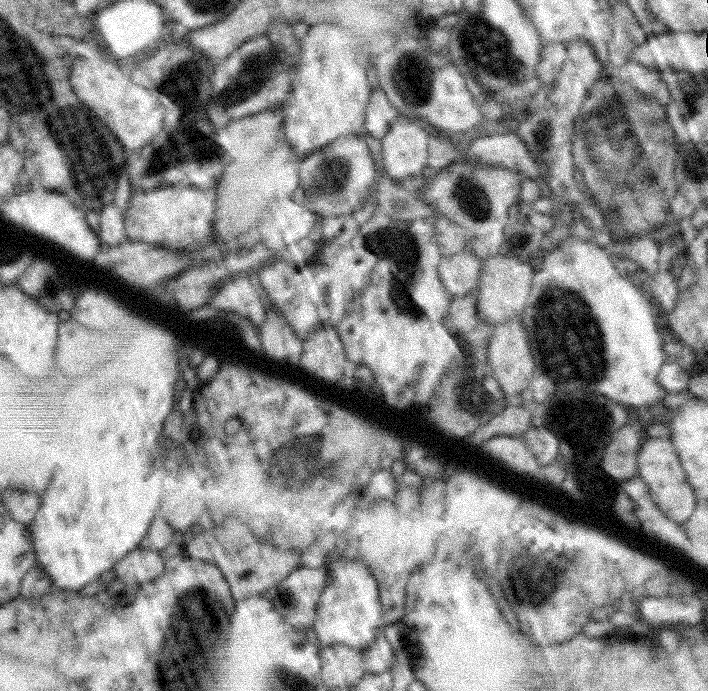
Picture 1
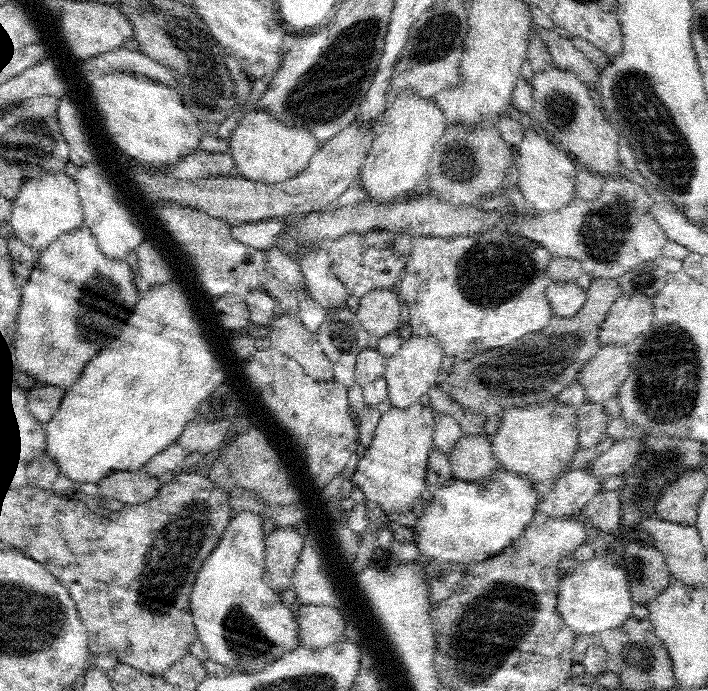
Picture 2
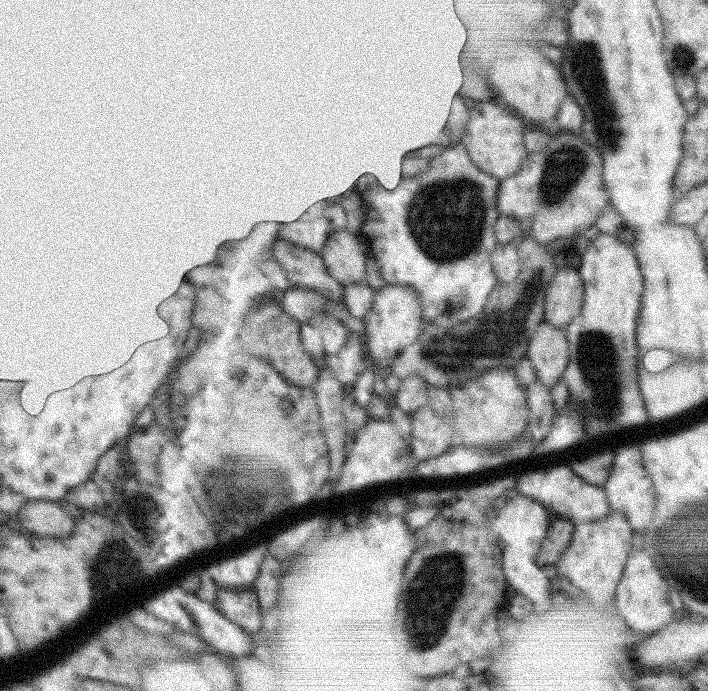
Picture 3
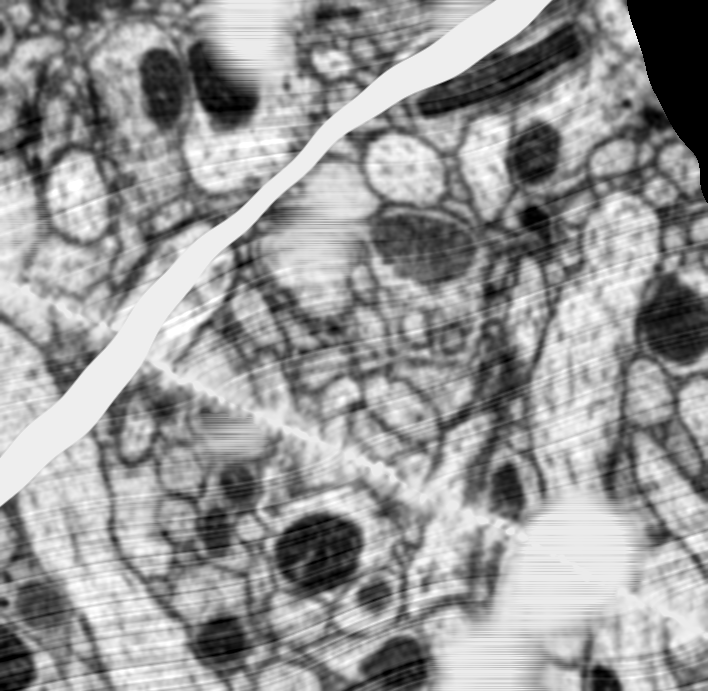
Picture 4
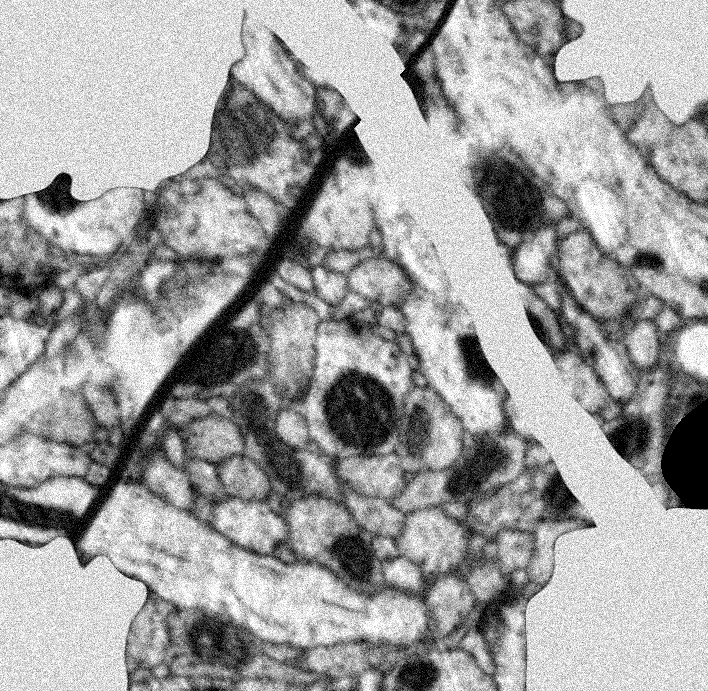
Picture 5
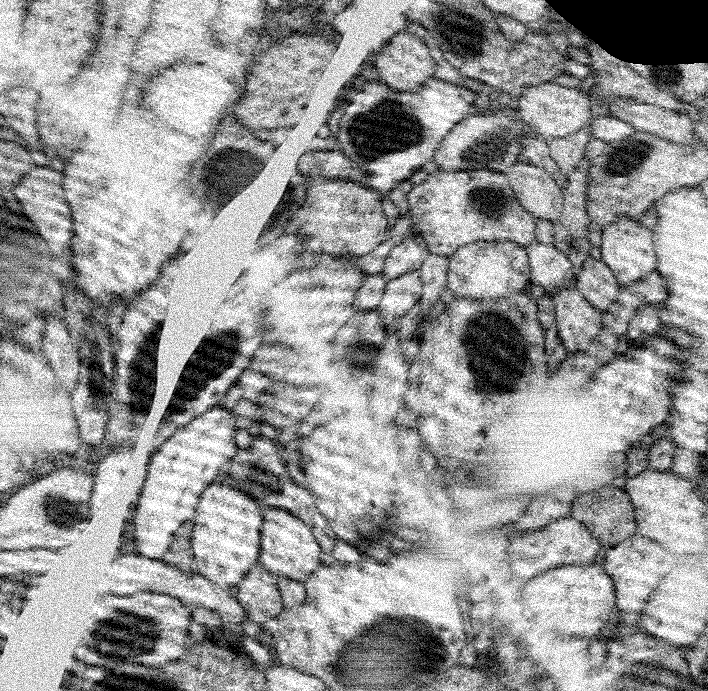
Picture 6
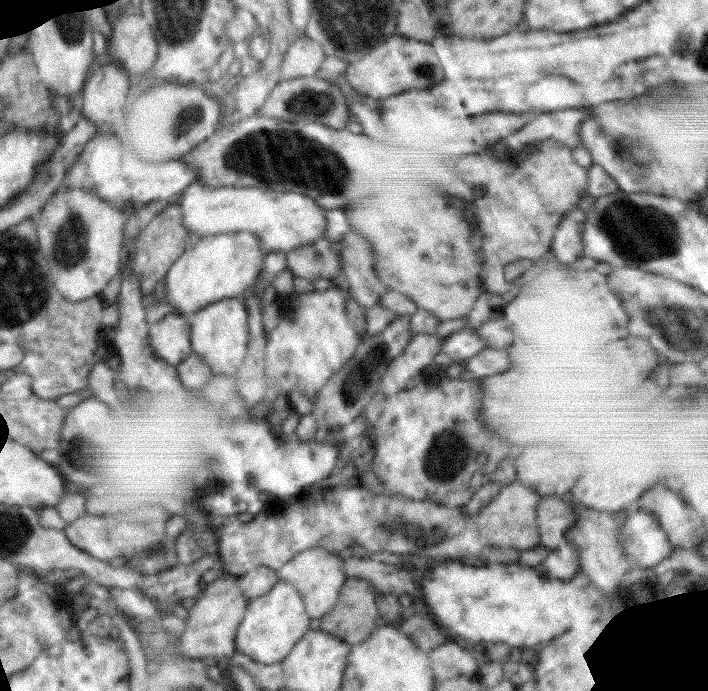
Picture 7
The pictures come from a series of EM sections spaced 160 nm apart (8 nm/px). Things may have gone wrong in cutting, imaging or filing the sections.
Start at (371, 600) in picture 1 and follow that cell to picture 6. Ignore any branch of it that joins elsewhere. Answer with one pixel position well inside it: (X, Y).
(228, 520)

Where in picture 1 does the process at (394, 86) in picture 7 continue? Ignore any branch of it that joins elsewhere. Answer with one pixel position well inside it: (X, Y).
(80, 350)

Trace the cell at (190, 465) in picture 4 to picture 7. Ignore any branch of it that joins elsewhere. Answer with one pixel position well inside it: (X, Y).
(511, 519)

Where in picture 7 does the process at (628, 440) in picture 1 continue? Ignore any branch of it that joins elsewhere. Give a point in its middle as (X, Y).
(352, 618)

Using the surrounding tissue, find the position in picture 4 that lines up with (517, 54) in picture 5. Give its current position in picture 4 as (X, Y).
(614, 410)

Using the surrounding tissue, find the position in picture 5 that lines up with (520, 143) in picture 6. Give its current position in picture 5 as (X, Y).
(424, 492)

